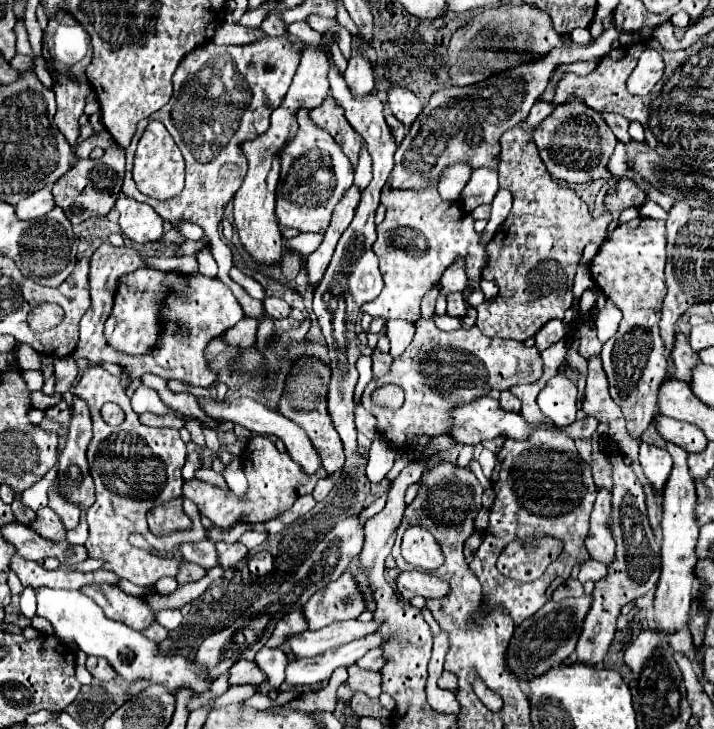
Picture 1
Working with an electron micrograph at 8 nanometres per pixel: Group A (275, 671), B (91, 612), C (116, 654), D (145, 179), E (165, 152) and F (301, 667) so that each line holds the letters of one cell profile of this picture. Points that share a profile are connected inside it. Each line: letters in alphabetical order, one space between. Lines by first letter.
A
B C
D E
F

